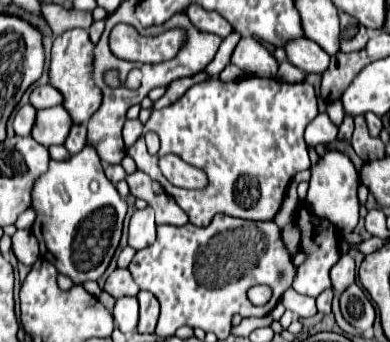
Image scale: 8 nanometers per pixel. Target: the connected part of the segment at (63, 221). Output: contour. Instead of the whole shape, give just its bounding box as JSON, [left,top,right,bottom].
[30,147,126,283]

